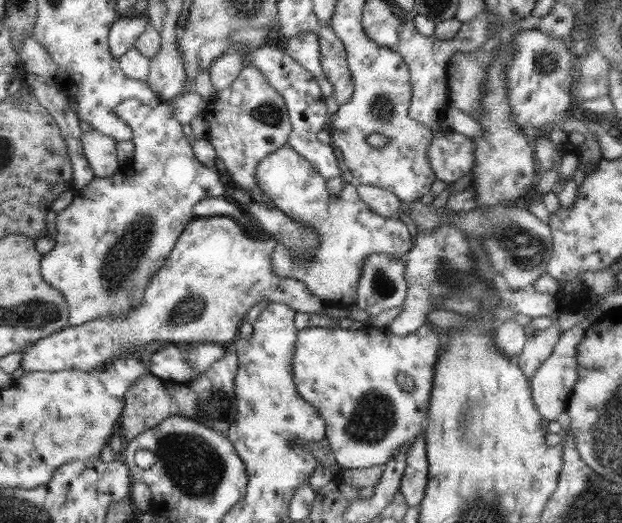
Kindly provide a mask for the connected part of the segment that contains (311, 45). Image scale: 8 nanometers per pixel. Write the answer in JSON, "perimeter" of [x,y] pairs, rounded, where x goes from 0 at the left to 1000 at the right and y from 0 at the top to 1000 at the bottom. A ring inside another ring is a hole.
{"perimeter":[[[484,61],[482,65],[463,73],[460,82],[460,101],[473,111],[506,147],[516,176],[523,185],[535,182],[535,163],[523,149],[516,130],[516,107],[508,69],[502,61]]]}

